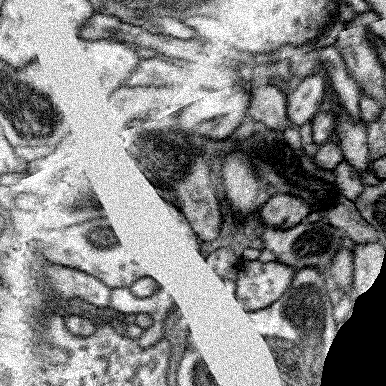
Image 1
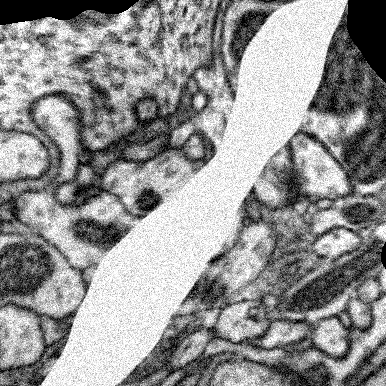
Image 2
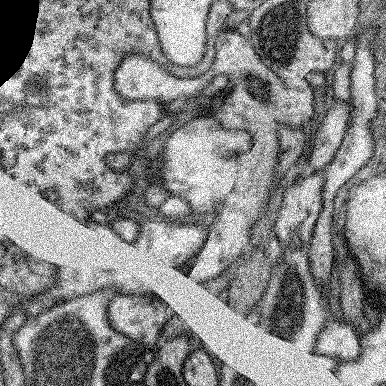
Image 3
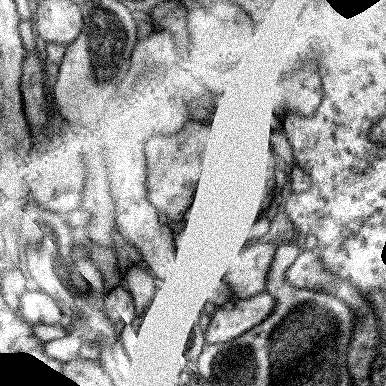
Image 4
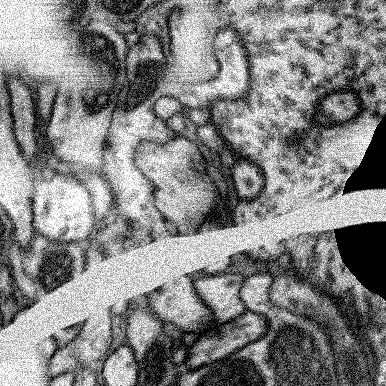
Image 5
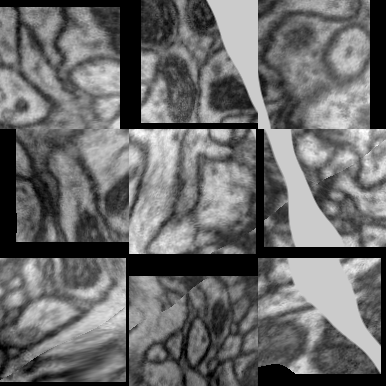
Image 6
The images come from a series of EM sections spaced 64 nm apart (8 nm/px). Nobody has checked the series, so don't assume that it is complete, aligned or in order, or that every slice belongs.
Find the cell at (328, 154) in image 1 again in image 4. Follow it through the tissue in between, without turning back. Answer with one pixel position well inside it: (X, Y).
(90, 350)

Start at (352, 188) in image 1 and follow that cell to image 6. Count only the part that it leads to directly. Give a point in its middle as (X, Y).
(170, 376)

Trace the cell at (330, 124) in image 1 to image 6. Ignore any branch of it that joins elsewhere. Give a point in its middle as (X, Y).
(160, 353)

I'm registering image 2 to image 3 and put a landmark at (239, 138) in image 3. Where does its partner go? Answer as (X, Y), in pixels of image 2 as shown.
(133, 207)

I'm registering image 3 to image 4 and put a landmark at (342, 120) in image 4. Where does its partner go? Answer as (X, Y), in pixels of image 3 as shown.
(86, 86)

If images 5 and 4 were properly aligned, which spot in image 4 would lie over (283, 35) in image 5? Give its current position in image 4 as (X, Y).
(357, 46)

